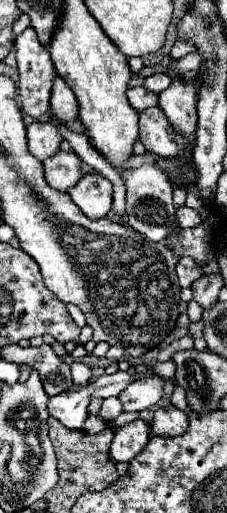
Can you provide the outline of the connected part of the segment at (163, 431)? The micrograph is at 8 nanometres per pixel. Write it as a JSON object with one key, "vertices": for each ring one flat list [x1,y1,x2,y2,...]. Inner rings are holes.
{"vertices":[[165,406,155,412,151,432,155,436,181,436,189,428,187,412,177,410,175,406]]}

